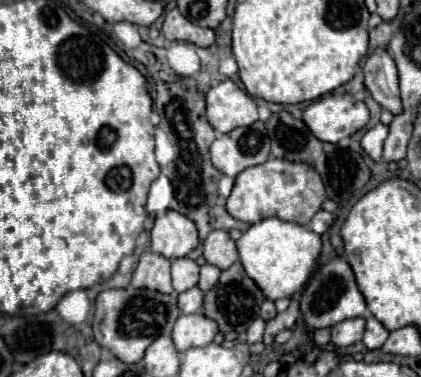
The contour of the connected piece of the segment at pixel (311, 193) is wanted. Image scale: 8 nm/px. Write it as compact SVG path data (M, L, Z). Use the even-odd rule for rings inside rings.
M267 159L265 163L249 167L237 175L235 187L227 199L227 213L245 223L259 223L267 217L277 217L297 225L307 225L325 199L325 185L313 167L285 159Z

